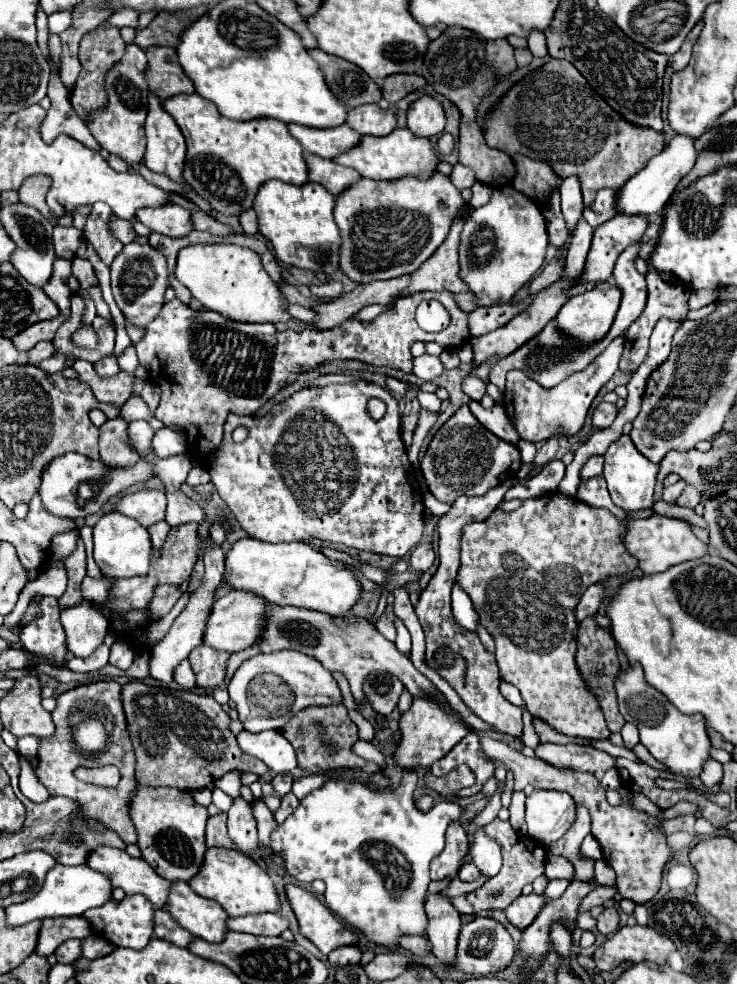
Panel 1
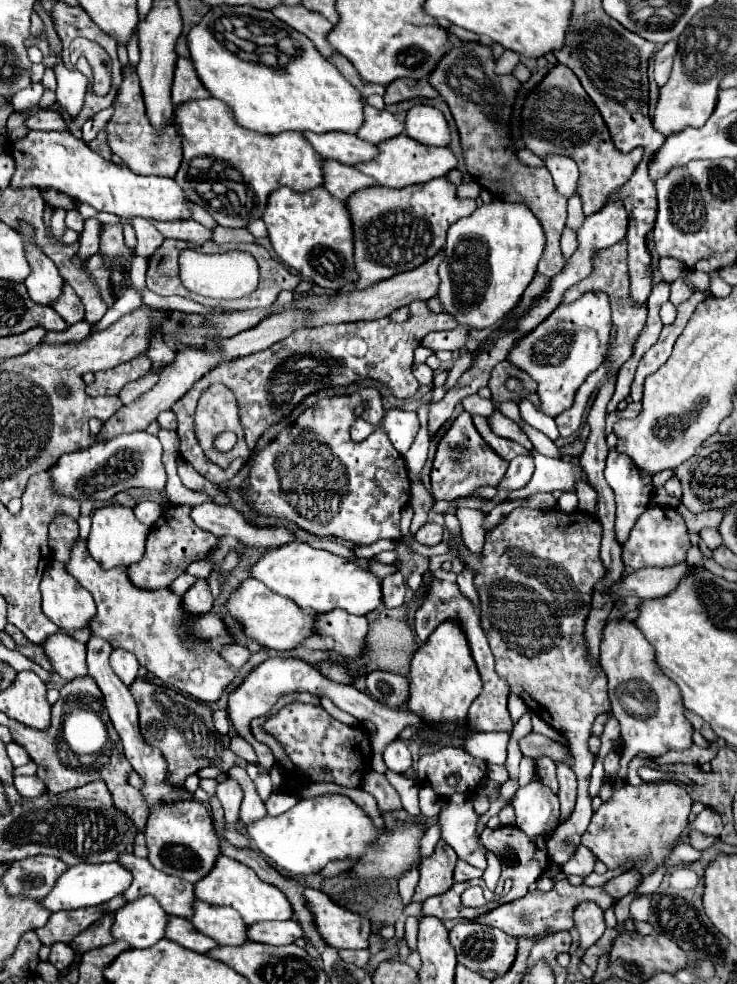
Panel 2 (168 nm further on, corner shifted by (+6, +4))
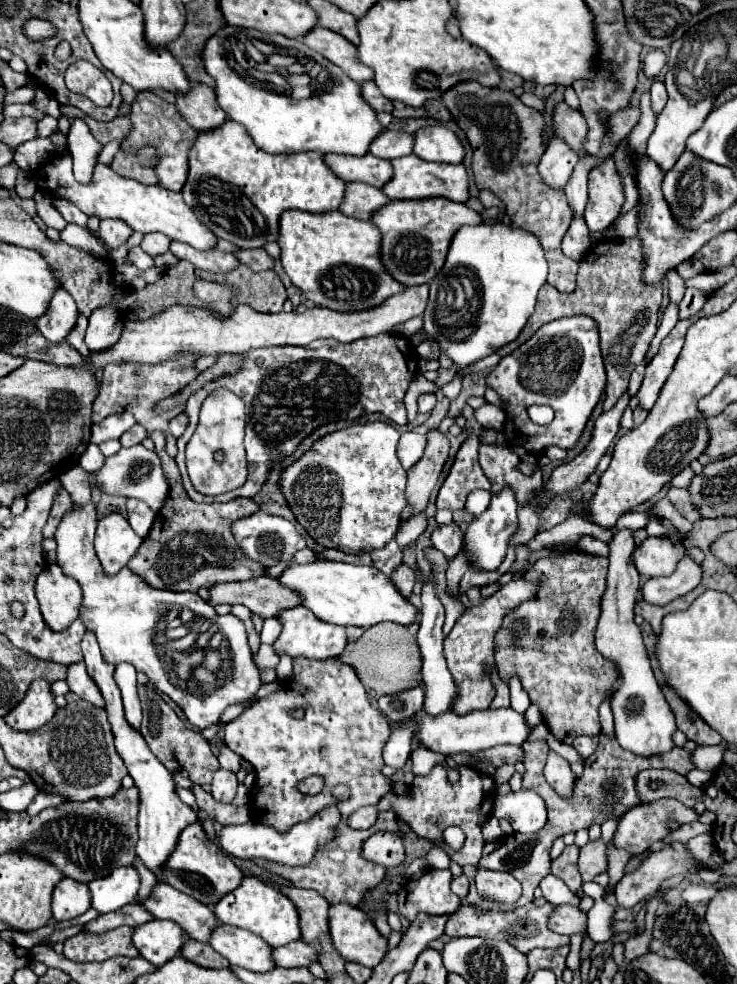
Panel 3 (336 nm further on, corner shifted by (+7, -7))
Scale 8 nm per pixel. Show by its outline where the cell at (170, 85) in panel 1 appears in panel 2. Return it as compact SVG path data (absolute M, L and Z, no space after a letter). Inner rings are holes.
M179 58L177 60L177 68L175 68L175 80L173 80L173 104L185 104L191 100L199 100L199 98L209 98L211 94L205 90L205 86L201 84L197 72L193 72L193 62L187 58Z

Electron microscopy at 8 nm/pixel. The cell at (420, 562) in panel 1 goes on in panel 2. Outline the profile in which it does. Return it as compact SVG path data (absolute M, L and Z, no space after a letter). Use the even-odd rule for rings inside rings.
M425 524L415 534L415 540L425 544L425 546L435 546L441 542L441 538L443 538L443 526L439 526L439 524Z

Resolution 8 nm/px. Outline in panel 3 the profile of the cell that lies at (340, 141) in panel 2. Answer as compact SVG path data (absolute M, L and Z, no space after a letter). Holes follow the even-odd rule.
M324 155L324 163L340 177L348 181L362 181L374 187L382 187L392 177L392 165L374 155L350 157L350 155Z

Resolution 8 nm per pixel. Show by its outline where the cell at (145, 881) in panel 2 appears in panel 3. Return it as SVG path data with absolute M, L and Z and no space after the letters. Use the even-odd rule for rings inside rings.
M156 883L150 897L140 901L140 905L158 919L170 919L178 923L188 937L202 943L208 941L210 931L218 925L218 919L206 905L166 883Z

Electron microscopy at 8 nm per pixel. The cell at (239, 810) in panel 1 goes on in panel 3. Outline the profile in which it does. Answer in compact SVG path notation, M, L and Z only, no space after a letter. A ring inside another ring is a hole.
M218 769L214 773L214 781L212 781L212 797L220 803L232 803L232 799L236 797L236 775L226 771L226 769Z

